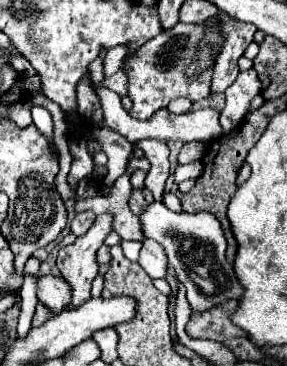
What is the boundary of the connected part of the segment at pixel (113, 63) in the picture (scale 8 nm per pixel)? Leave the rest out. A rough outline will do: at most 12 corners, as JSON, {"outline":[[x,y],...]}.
{"outline":[[123,46],[107,50],[105,76],[111,76],[123,64],[127,50]]}

